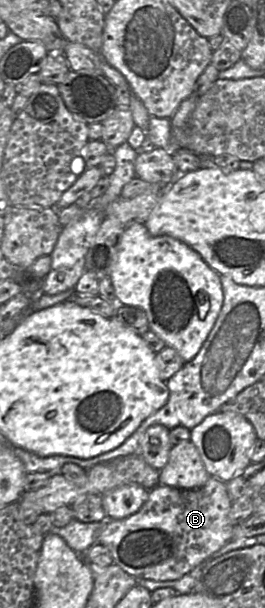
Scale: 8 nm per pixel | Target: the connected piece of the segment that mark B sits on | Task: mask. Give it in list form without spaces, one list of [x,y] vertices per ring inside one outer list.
[[[210,477],[204,486],[192,490],[158,485],[149,490],[147,501],[134,515],[121,520],[106,519],[106,525],[99,534],[98,542],[112,552],[113,564],[120,566],[137,579],[178,580],[232,540],[234,526],[229,519],[232,504],[226,483],[215,477]]]

